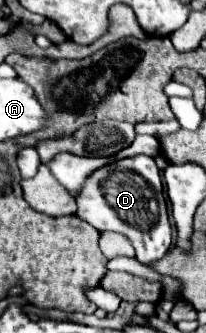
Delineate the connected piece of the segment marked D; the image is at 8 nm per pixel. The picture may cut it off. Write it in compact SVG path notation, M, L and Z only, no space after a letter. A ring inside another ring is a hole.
M148 155L128 157L98 169L80 189L76 203L76 215L82 221L88 221L98 231L118 231L126 235L136 249L136 259L144 265L162 259L170 249L172 229L162 193L162 177L154 159Z

